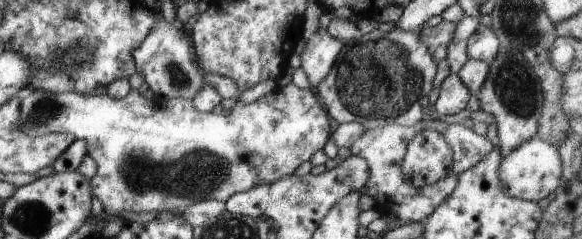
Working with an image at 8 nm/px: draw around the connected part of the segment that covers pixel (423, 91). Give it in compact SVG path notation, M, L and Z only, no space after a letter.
M372 30L360 36L356 42L349 41L340 48L334 64L326 76L316 84L314 93L326 112L329 120L335 124L356 122L364 129L374 129L388 124L411 126L420 121L427 107L425 98L432 87L437 70L437 62L432 59L430 50L418 40L418 33L412 30L388 32Z

